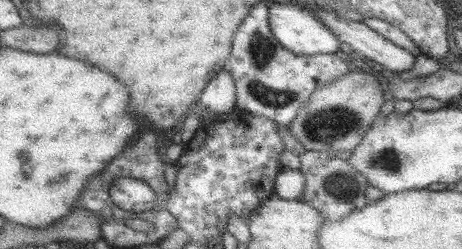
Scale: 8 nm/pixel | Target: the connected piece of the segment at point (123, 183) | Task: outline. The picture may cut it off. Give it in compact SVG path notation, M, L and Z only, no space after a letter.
M118 177L112 183L110 194L113 202L126 211L151 211L157 207L156 193L142 179Z

